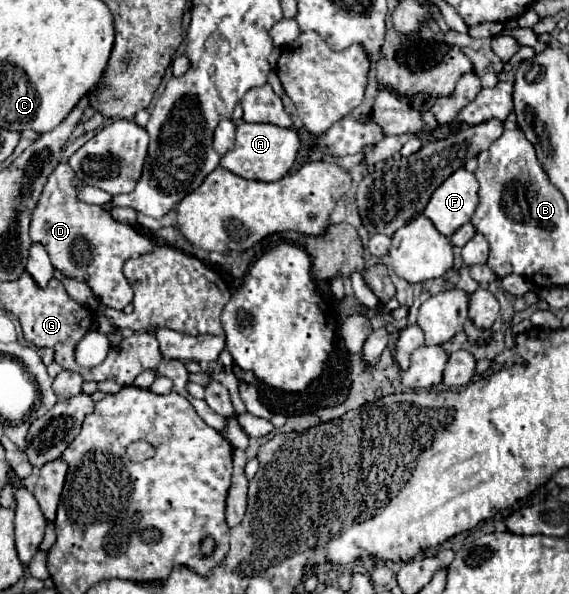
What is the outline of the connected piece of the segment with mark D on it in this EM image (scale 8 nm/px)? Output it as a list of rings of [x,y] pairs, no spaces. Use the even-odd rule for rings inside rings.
[[[59,164],[47,180],[37,208],[33,210],[31,240],[43,244],[51,264],[63,276],[85,282],[93,294],[109,308],[123,310],[133,300],[133,290],[123,276],[121,268],[125,260],[147,254],[155,242],[139,234],[133,226],[121,224],[111,218],[103,206],[87,204],[79,200],[79,178],[73,174],[69,164]]]

